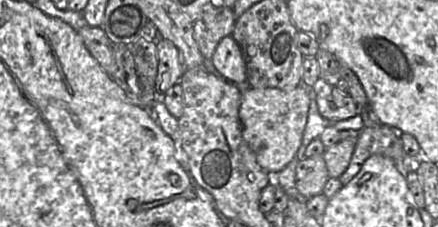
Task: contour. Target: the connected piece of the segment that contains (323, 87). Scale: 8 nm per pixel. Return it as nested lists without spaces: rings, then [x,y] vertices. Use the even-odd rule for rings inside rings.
[[[319,78],[313,85],[320,114],[330,122],[346,120],[358,114],[356,102],[350,95],[344,95],[336,84],[330,85]]]

